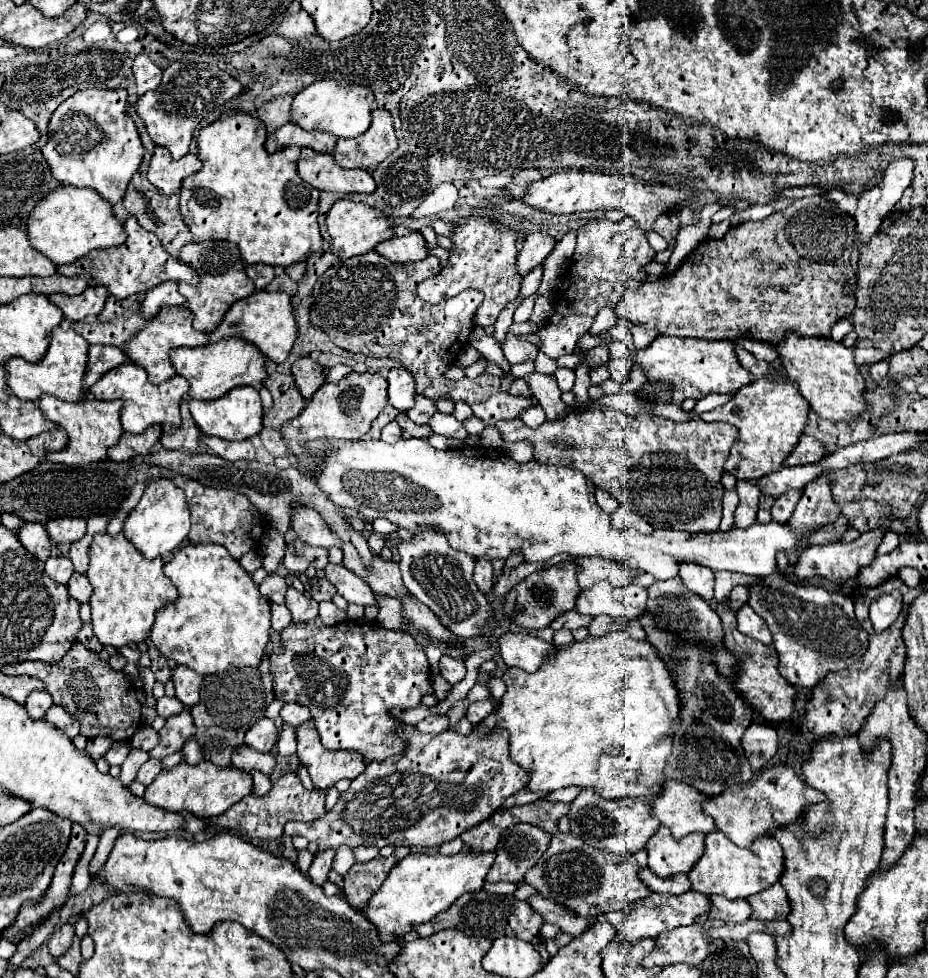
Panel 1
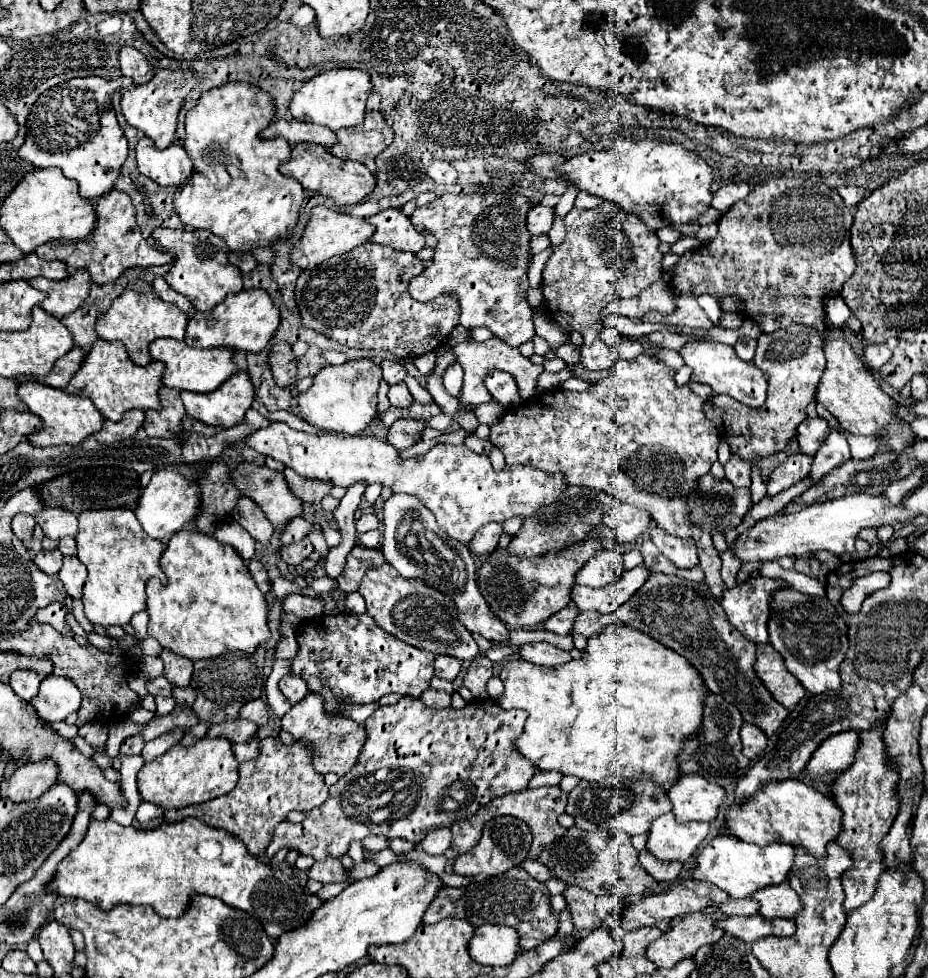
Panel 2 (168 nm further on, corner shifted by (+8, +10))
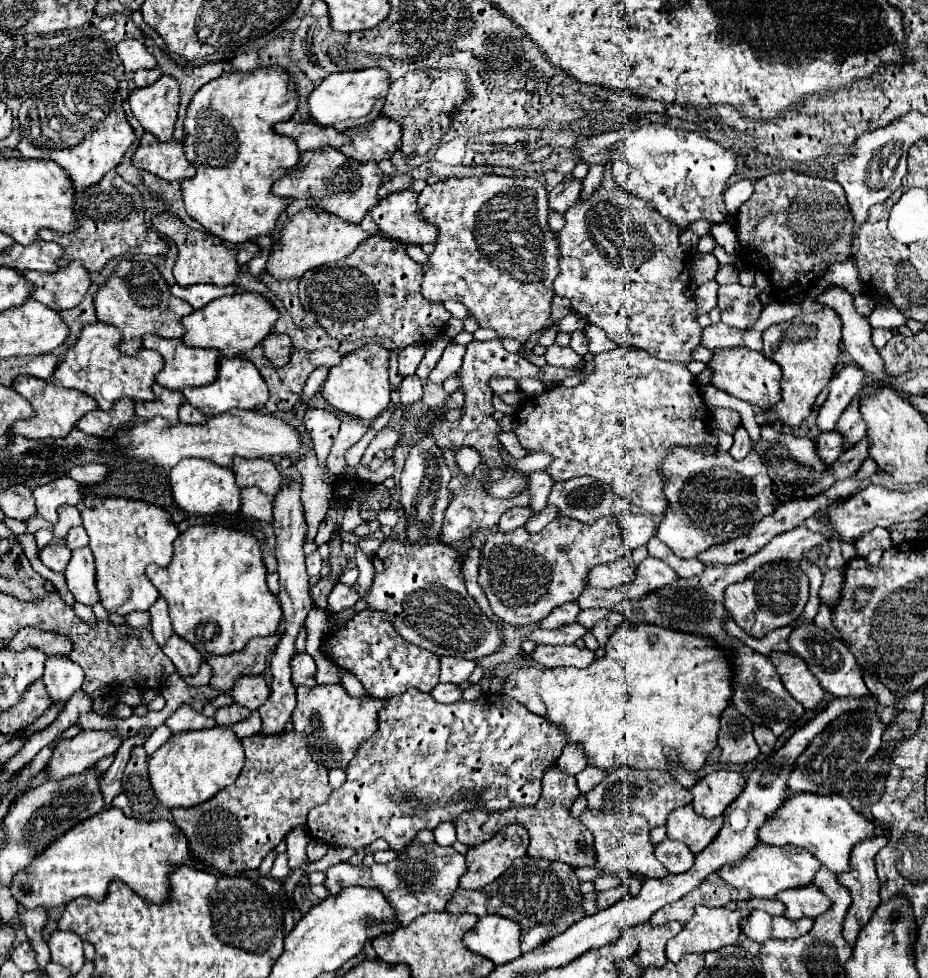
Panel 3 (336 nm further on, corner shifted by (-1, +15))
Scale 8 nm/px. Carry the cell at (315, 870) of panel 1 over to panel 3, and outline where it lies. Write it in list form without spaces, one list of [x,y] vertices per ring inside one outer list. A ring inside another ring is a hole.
[[[427,844],[427,846],[413,846],[405,856],[399,854],[389,864],[351,866],[347,862],[339,862],[325,872],[327,874],[325,886],[329,888],[331,894],[337,894],[341,888],[347,888],[347,886],[379,888],[379,890],[383,890],[389,904],[395,908],[397,918],[401,920],[401,926],[407,926],[421,914],[445,910],[445,904],[457,890],[459,878],[463,872],[465,872],[463,854],[455,852],[453,848]]]

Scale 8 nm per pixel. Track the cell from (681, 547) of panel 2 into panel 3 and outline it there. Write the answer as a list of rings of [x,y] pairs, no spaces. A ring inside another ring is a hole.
[[[703,446],[695,452],[689,448],[673,448],[661,464],[661,474],[667,478],[665,496],[671,502],[671,508],[665,512],[665,518],[657,528],[657,538],[667,544],[679,558],[697,558],[713,544],[747,534],[753,524],[757,524],[761,518],[769,516],[775,510],[773,482],[767,476],[767,468],[765,464],[761,464],[761,458],[755,450],[751,450],[745,460],[737,462],[729,454],[705,454]]]

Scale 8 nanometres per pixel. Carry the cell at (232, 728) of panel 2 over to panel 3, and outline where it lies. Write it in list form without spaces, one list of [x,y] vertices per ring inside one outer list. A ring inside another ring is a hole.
[[[231,704],[231,706],[219,708],[219,710],[215,712],[215,722],[217,722],[217,726],[231,728],[233,724],[247,720],[247,718],[249,718],[249,714],[251,714],[251,710],[249,710],[249,708],[241,708],[239,704]]]

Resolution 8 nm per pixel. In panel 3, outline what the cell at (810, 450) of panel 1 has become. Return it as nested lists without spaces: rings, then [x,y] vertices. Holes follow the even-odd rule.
[[[849,364],[833,376],[829,382],[829,396],[817,414],[817,426],[821,432],[831,432],[835,428],[841,414],[849,408],[851,400],[861,390],[863,378],[865,372],[857,364]]]

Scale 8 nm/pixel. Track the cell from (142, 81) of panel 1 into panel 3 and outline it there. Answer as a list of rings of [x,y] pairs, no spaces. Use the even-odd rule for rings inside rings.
[[[123,40],[117,44],[119,58],[125,66],[125,72],[137,72],[141,68],[153,70],[157,68],[157,60],[139,40]]]

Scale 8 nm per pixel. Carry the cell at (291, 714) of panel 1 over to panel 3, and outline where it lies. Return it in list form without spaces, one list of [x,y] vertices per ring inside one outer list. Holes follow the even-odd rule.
[[[297,654],[293,658],[291,668],[293,668],[293,684],[295,686],[315,688],[315,684],[317,684],[317,680],[315,680],[317,666],[315,666],[315,660],[309,654]]]

